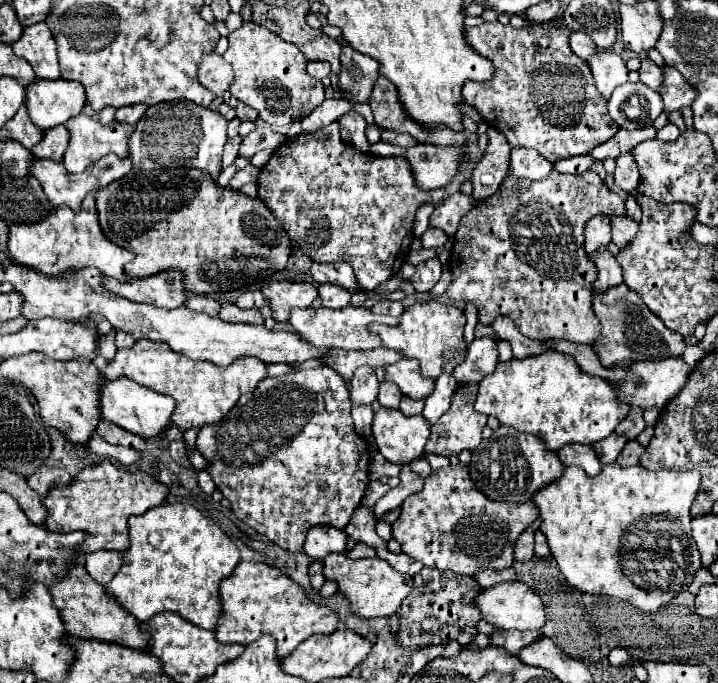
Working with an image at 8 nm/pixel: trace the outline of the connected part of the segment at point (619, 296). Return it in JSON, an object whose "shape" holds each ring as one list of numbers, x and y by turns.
{"shape":[[620,283,620,287,610,287,608,293,596,293,596,313,602,325,602,333,592,343,592,349,596,351,600,363,604,367,612,367,616,363,624,363,628,359,636,361,654,361,654,359,666,359,682,355,686,345,684,337,680,333,668,331,664,323,644,307,644,301,640,295,636,295,626,283]]}

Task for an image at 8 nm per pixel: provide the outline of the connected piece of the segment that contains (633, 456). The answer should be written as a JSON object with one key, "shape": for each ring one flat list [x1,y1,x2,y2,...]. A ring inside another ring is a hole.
{"shape":[[630,439,630,441,624,445,622,453,618,455,616,463,618,463,618,465,622,465,622,467,638,465,638,463,640,463,640,455,642,455,644,451,646,451,646,447,644,447,644,445,640,445,636,439]]}

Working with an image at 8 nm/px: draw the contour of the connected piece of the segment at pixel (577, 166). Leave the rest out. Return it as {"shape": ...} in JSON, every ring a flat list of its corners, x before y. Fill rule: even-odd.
{"shape":[[588,155,582,157,572,157,572,159,560,159,560,163,556,163,556,171,560,173,584,173,586,169,590,169,594,161]]}

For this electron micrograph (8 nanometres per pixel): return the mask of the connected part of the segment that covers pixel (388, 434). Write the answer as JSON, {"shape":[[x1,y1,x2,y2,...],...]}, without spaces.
{"shape":[[382,407,374,413,372,435,386,461,404,465,424,453,430,423,422,415,406,417,400,411,388,411]]}

